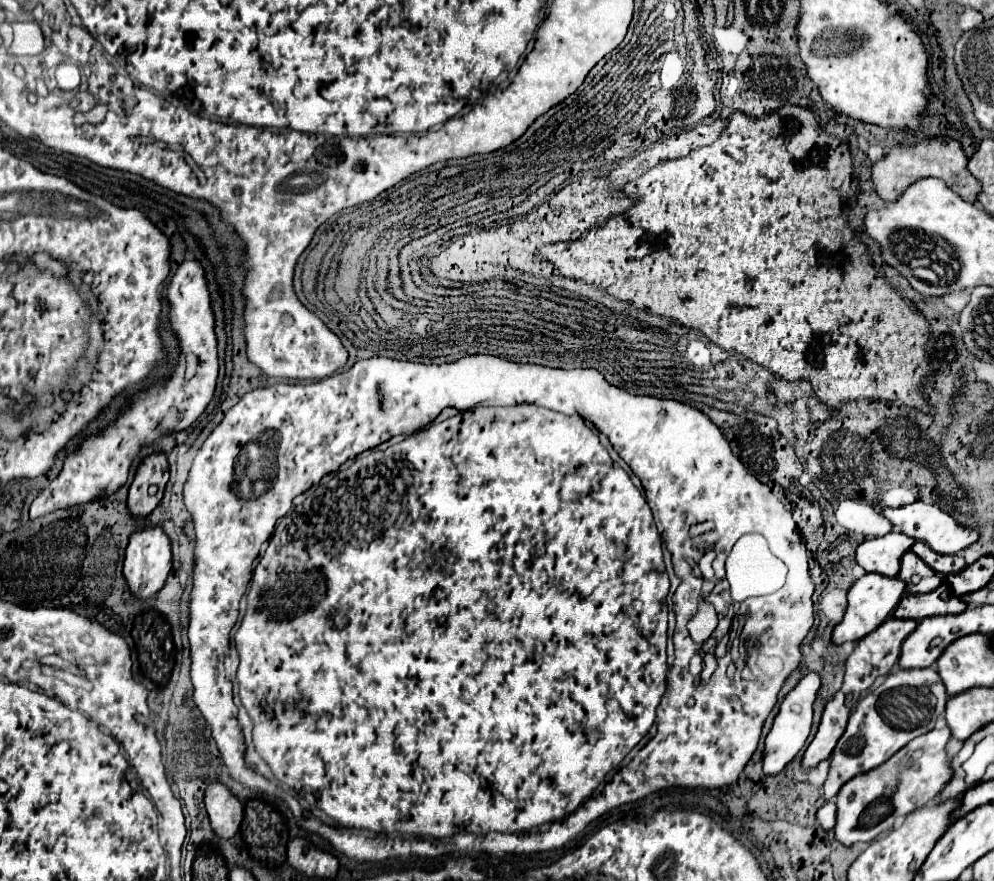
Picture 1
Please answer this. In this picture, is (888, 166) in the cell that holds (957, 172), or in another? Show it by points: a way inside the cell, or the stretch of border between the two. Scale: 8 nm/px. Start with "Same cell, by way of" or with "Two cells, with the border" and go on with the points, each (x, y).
Same cell, by way of (924, 156)

